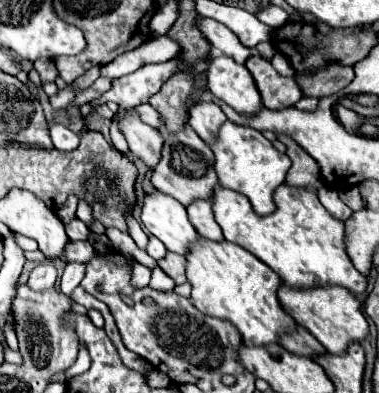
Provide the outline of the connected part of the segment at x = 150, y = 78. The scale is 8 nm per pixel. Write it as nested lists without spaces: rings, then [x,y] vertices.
[[[179,60],[165,62],[165,64],[147,64],[141,66],[137,72],[115,78],[109,92],[105,92],[95,104],[103,104],[109,100],[115,100],[117,104],[123,104],[123,108],[131,108],[137,104],[147,102],[163,82],[179,68]]]

